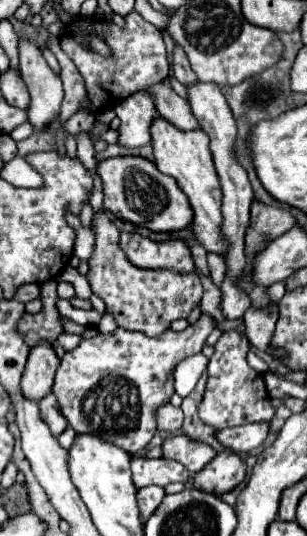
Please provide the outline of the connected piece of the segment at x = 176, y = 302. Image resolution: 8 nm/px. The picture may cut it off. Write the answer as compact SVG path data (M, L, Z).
M105 210L93 212L91 226L95 232L95 250L89 258L87 280L91 290L105 300L107 310L115 316L119 326L157 336L167 330L173 320L187 318L189 310L201 302L203 286L195 272L179 274L171 270L141 270L133 266L119 248L119 230Z

